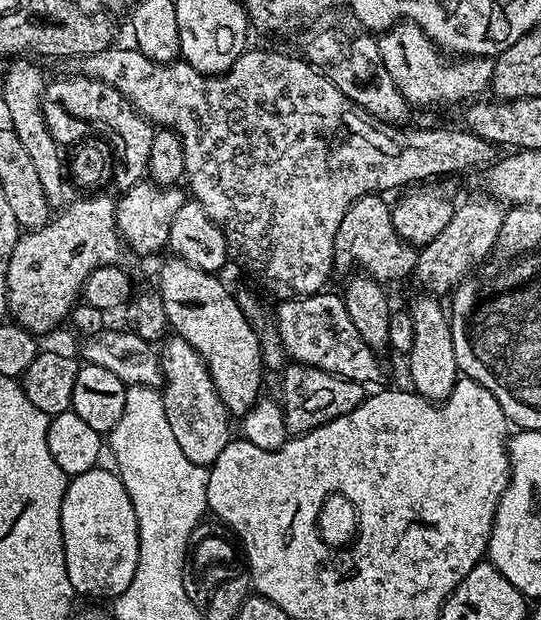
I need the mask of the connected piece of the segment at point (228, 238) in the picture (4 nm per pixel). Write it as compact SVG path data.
M113 46L107 48L106 50L98 50L98 54L90 54L89 56L79 57L78 64L80 64L79 71L85 76L94 78L95 80L101 80L106 82L106 86L114 86L114 90L118 90L118 94L122 94L127 100L130 101L132 105L136 107L136 111L140 115L145 116L148 120L152 121L153 125L159 126L161 129L172 129L176 132L178 138L182 142L182 150L185 151L185 170L184 176L186 177L186 182L188 180L187 187L190 189L192 187L191 195L194 197L194 200L200 204L202 210L205 211L213 222L215 222L218 227L221 228L222 234L225 236L225 244L228 247L228 255L230 257L231 263L236 263L238 267L245 268L262 287L265 288L268 292L273 292L276 295L276 298L299 298L302 296L313 296L316 292L321 291L325 287L324 284L328 280L328 275L331 274L332 270L334 271L333 263L333 252L334 252L334 238L335 234L338 231L338 226L341 225L342 218L345 217L346 212L350 210L351 204L358 199L360 196L370 195L372 193L377 194L387 194L386 192L390 191L391 188L400 188L403 189L405 186L415 185L417 182L428 182L433 178L440 178L436 176L448 176L451 172L464 172L467 168L476 168L479 164L487 165L489 161L493 159L492 151L494 151L494 145L490 141L478 137L475 133L465 130L463 127L459 128L420 128L417 132L404 132L408 130L396 130L396 132L391 136L389 129L387 127L381 126L377 121L373 120L371 116L365 116L363 112L357 108L354 102L350 102L350 98L346 98L346 94L342 94L342 90L338 90L338 86L334 86L334 82L330 82L323 76L320 72L316 71L307 60L301 58L299 55L296 56L287 56L284 52L263 52L262 49L253 47L251 50L246 50L238 58L238 62L234 62L234 66L230 69L229 72L221 72L219 76L203 76L198 70L194 70L194 66L183 62L173 62L169 64L163 64L162 62L152 61L150 58L146 58L145 54L139 52L135 46L128 46L128 48L119 48L119 46Z

